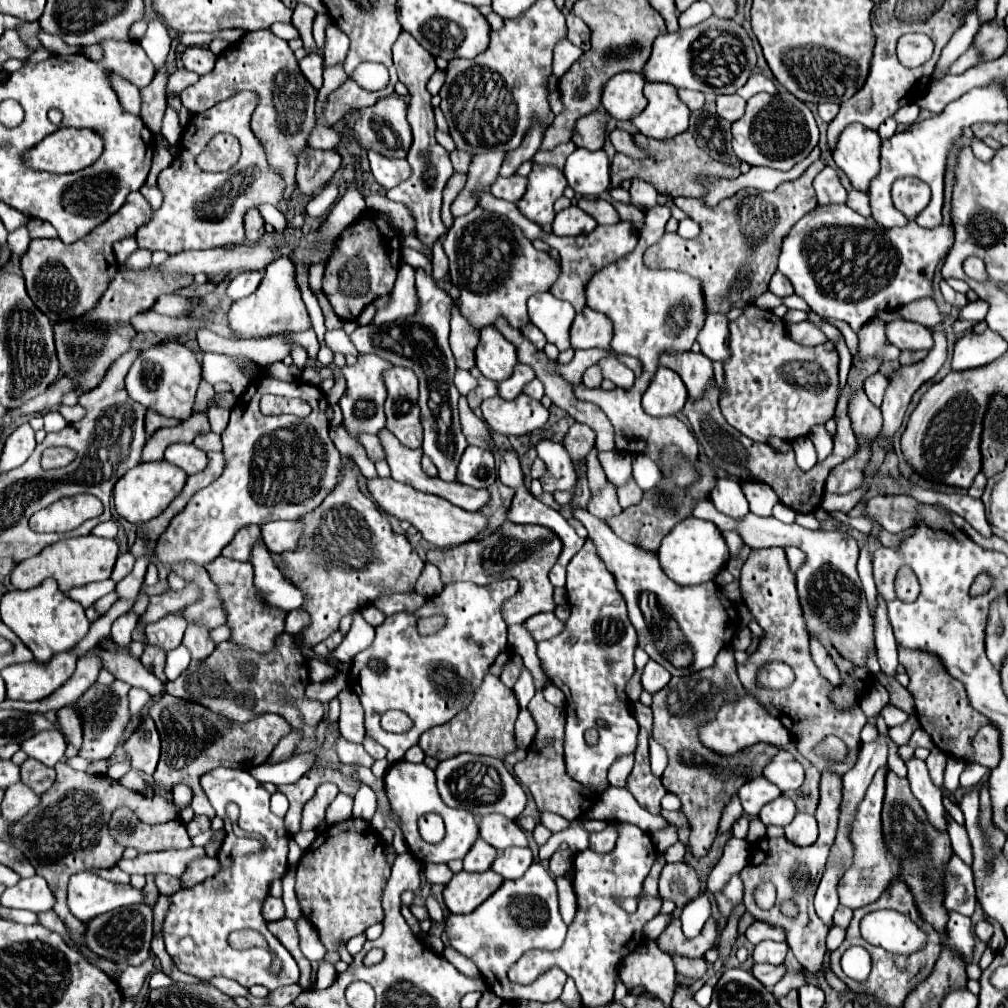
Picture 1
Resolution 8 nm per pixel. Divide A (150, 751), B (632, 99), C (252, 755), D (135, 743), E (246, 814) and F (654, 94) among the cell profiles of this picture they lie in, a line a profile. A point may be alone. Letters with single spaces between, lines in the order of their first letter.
A D
B
C
E
F

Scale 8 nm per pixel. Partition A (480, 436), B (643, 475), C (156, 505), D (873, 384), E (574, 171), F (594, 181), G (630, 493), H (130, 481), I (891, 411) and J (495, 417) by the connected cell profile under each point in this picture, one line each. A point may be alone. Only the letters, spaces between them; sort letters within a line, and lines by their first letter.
A
B
C H
D
E F
G
I
J

